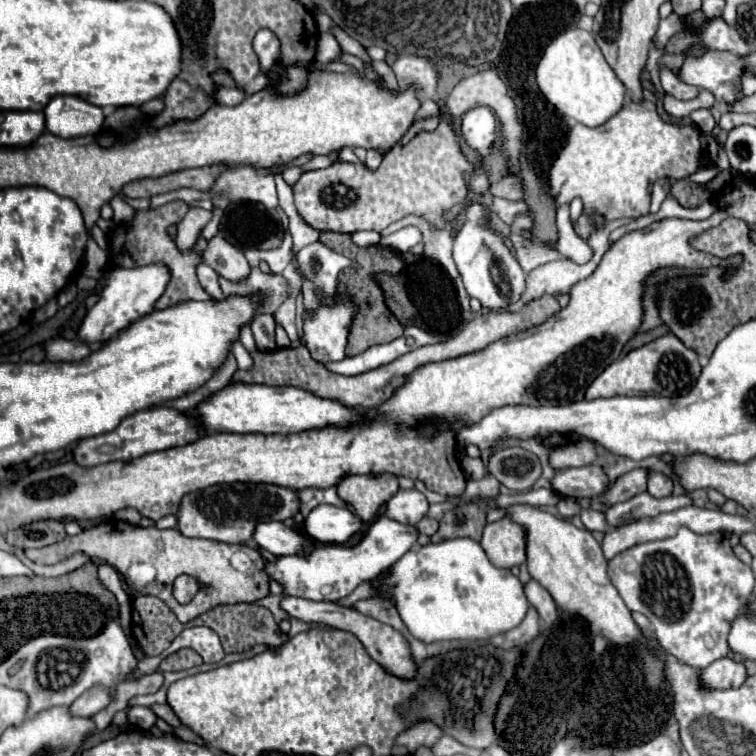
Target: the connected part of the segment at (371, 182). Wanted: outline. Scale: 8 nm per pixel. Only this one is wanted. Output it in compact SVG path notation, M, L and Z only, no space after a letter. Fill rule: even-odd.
M448 115L416 121L408 133L384 155L376 173L360 163L336 161L326 169L304 171L292 185L294 203L302 219L318 231L354 233L374 229L382 233L390 223L406 217L424 217L432 229L444 229L446 211L464 201L464 173L472 163L460 153L458 137L452 131Z

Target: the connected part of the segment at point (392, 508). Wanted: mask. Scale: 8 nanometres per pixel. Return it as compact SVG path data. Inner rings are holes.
M398 489L398 493L386 501L384 515L402 525L416 525L426 515L426 511L428 511L428 501L420 491Z

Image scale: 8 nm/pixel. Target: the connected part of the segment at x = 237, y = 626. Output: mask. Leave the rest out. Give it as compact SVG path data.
M236 603L236 605L218 605L220 609L210 609L208 613L192 619L186 625L206 625L210 627L222 641L222 647L226 653L242 653L258 643L266 643L270 647L278 647L286 641L286 635L280 631L280 627L274 623L272 613L266 607L254 605L254 603Z

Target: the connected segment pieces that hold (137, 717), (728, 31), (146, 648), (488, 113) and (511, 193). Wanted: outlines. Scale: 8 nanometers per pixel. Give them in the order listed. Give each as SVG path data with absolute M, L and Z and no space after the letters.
M130 707L128 719L136 721L143 730L149 730L155 725L157 717L149 707Z
M722 17L710 19L702 29L700 29L702 41L708 49L722 49L722 51L732 51L738 55L746 55L748 47L742 41L742 37L738 35L738 31L734 31L732 27L728 27Z
M138 593L132 603L132 633L146 657L160 655L182 633L182 625L164 601Z
M474 107L462 115L460 135L464 143L474 149L482 159L492 153L496 143L496 117L488 107Z
M508 175L498 185L490 187L490 193L494 197L506 197L506 199L522 199L522 185L516 181L516 177Z

